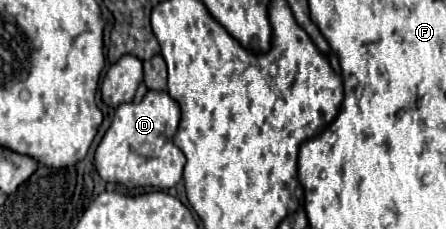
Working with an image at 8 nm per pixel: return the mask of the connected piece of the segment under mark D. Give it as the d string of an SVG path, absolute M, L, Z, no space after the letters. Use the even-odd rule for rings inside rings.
M148 91L140 103L122 103L116 109L114 121L96 149L96 169L108 183L124 183L128 187L168 189L182 179L186 165L184 153L174 145L174 135L180 123L180 105L166 91Z

